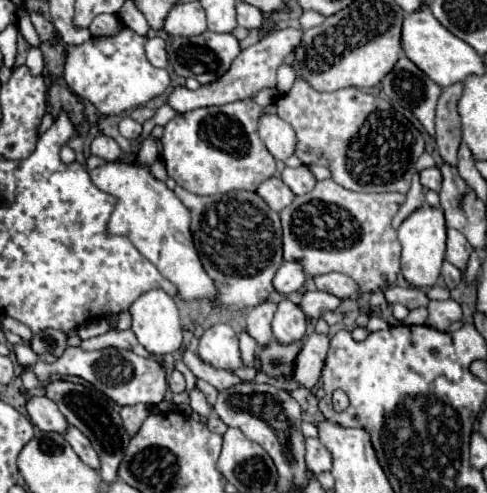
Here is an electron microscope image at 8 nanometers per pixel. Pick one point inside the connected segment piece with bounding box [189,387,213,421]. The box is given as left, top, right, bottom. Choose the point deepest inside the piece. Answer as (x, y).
(199, 404)

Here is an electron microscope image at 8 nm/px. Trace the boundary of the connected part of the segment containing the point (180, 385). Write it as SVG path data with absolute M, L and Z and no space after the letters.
M177 369L169 373L167 381L169 381L169 389L171 389L173 393L183 393L183 391L185 391L185 377L183 377Z

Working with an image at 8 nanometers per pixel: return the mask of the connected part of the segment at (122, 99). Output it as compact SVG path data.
M123 25L117 35L91 37L81 45L67 45L63 77L79 97L91 101L103 115L107 115L107 109L141 107L147 101L159 97L171 85L167 69L157 69L147 61L143 49L145 43L147 37L141 37Z

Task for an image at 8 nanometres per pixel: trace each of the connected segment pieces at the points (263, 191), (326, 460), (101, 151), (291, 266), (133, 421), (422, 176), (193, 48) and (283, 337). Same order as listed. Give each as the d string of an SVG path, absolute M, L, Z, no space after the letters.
M271 177L267 181L263 181L257 187L257 195L273 209L273 211L281 211L283 207L287 207L293 201L293 191L279 179L279 177Z
M307 439L305 461L307 461L307 469L313 475L319 475L319 473L331 469L331 453L321 445L319 439Z
M99 135L99 137L93 139L91 153L97 155L97 157L103 157L107 161L117 161L121 157L121 149L117 143L111 137L105 137L105 135Z
M283 263L281 269L273 277L275 291L285 297L293 291L299 291L303 287L303 283L305 283L305 275L303 275L303 267L299 267L299 263Z
M147 405L123 407L123 409L121 409L121 419L123 419L125 431L133 437L133 435L139 431L141 423L147 419L147 415L149 415L149 407L147 407Z
M431 167L431 169L423 169L419 171L419 181L425 189L433 189L433 191L439 191L439 183L441 183L441 171L437 167Z
M205 31L203 35L197 35L197 37L173 37L169 43L169 49L167 49L169 65L175 69L175 73L181 77L193 77L201 85L209 85L209 83L221 79L229 71L233 59L239 53L241 53L241 47L239 47L239 41L235 35L213 33L213 31Z
M283 299L273 319L275 339L283 345L301 343L305 337L305 329L307 329L307 317L303 315L303 311L299 311L299 305L291 303L289 299Z

